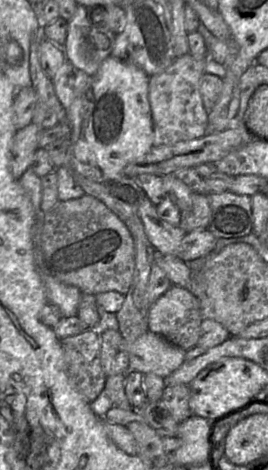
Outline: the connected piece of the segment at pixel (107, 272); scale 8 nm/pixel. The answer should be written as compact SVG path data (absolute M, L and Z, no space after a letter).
M84 194L39 213L34 228L35 261L40 273L76 287L83 294L115 291L125 295L135 270L135 247L126 225L103 202Z

